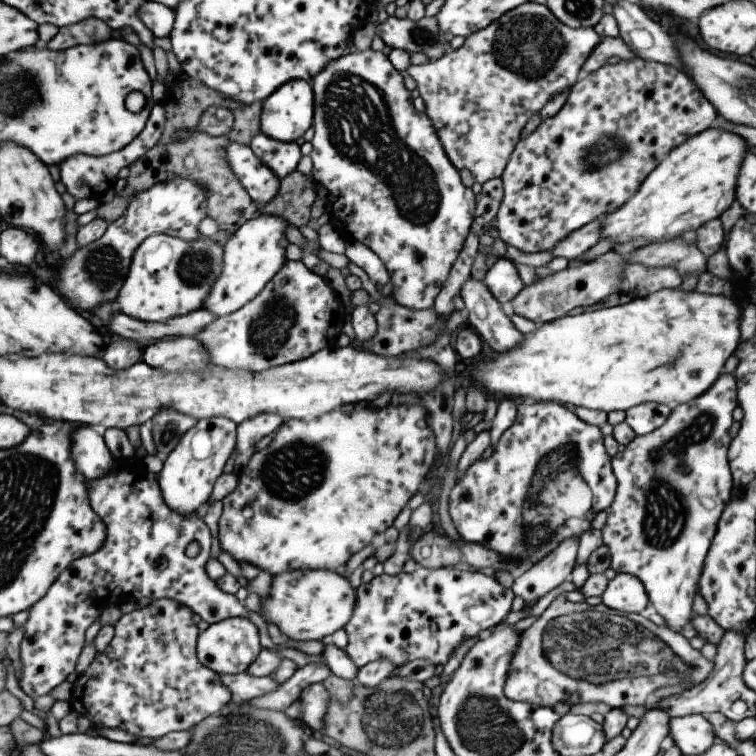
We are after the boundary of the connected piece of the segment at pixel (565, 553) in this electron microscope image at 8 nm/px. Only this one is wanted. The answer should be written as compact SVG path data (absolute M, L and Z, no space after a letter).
M566 538L534 566L523 570L511 587L515 596L521 596L526 606L533 606L550 590L566 582L576 565L578 547L579 538Z

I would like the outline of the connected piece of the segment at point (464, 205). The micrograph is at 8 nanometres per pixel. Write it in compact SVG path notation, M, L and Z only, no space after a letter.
M351 48L338 60L328 62L322 72L318 72L314 78L309 80L309 84L314 92L313 127L315 132L311 141L313 149L309 154L313 164L312 177L315 183L326 188L328 196L336 198L329 213L329 224L333 225L338 232L343 233L347 238L368 246L382 260L393 286L391 295L396 304L417 311L432 308L438 293L448 280L448 275L452 266L454 266L454 262L456 262L456 258L460 256L460 252L464 248L468 234L470 234L470 227L476 210L476 195L472 188L466 187L462 183L459 170L454 168L446 152L444 152L444 146L438 138L438 132L436 132L432 120L428 118L426 112L421 114L416 111L410 95L411 92L406 89L404 82L402 82L402 74L390 63L388 55L373 49L360 52Z

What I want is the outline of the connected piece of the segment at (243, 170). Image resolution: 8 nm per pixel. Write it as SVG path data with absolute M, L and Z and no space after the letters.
M231 142L226 147L226 160L234 176L260 208L278 194L281 179L257 158L249 146Z

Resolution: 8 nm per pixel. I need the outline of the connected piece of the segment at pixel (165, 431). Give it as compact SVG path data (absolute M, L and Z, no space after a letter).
M164 408L151 419L153 427L151 429L153 441L158 452L170 454L181 436L190 430L197 422L196 418L178 412L176 408Z

